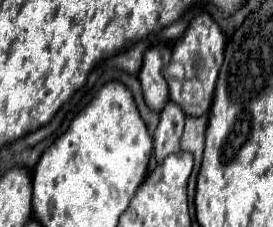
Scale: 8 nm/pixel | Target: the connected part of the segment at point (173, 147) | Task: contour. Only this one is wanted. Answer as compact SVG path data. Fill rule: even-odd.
M167 101L167 105L161 111L161 121L153 137L157 163L161 163L167 155L177 153L181 149L179 139L183 133L183 123L185 123L185 113L179 109L179 105L175 105L173 101Z

